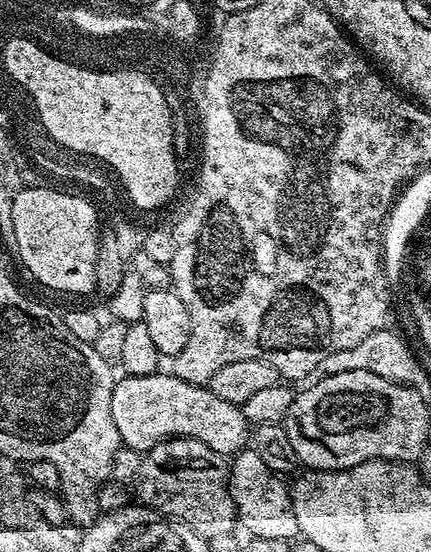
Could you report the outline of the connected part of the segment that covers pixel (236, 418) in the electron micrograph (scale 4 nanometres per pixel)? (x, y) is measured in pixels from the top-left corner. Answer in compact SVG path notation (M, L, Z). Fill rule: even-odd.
M167 371L144 377L120 376L113 387L113 423L117 423L119 440L126 448L146 451L177 437L191 437L224 455L243 452L249 445L249 426L240 406L217 399L210 388L185 383Z

